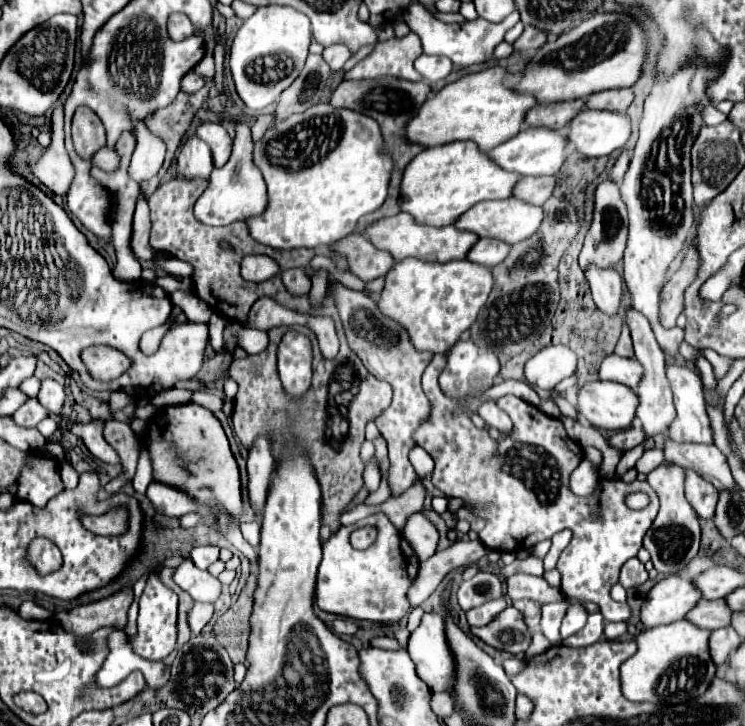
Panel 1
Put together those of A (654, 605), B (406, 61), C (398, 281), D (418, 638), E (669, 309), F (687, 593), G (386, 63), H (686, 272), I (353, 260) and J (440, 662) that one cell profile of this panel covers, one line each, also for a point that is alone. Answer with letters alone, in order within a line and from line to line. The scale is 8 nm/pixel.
A F
B G
C
D J
E H
I

